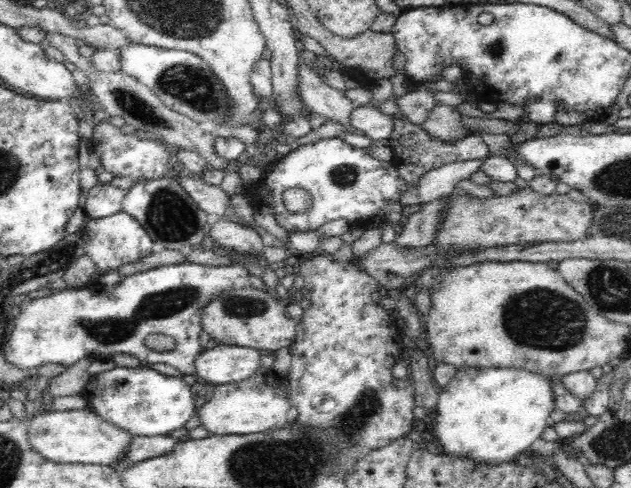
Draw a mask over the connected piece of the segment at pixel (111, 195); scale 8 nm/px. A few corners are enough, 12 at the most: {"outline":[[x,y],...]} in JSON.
{"outline":[[110,182],[90,188],[82,207],[92,219],[121,211],[126,191]]}

